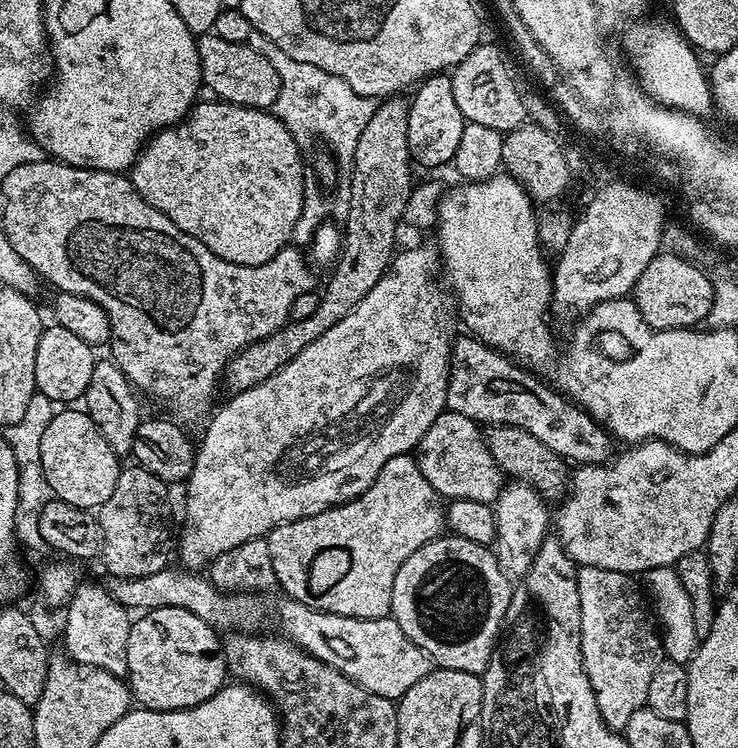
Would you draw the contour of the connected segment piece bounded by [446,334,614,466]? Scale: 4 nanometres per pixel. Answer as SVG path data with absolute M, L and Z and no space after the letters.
M471 334L457 335L452 342L452 368L448 372L448 389L446 390L447 411L466 414L466 418L476 421L481 426L518 426L526 430L526 434L534 434L542 442L542 446L550 446L554 454L563 456L565 461L573 465L603 464L613 455L614 440L606 431L605 425L599 424L589 412L579 404L568 399L555 387L543 384L527 367L513 362L509 357L476 339Z

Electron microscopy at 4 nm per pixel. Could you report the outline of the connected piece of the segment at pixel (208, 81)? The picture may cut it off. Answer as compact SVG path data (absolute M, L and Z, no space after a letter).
M204 34L199 37L196 49L200 55L200 74L202 84L208 88L213 97L225 100L227 104L237 104L247 108L271 109L272 103L278 98L278 70L270 66L258 50L247 44L226 42L226 38L218 38L214 34Z

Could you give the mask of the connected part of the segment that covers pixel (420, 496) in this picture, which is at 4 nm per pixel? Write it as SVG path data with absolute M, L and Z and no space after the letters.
M409 454L390 458L390 462L386 462L386 466L382 466L382 470L378 470L378 478L374 478L371 486L365 488L363 492L337 503L335 506L329 506L323 512L313 516L304 516L301 520L293 520L290 524L279 524L272 532L268 533L266 539L270 546L270 558L274 562L276 583L281 589L284 587L283 595L285 597L302 602L319 612L342 614L343 616L362 618L363 620L382 620L392 611L394 578L398 578L398 570L402 570L402 562L406 562L406 558L410 558L410 554L414 554L414 550L422 550L422 546L426 546L432 540L437 540L445 531L445 528L446 508L442 503L442 497L436 493L434 486L430 486L430 482L426 482L422 470L416 465L415 455Z

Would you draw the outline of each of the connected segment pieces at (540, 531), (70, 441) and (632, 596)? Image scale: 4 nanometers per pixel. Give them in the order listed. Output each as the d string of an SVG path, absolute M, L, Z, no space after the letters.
M508 482L500 490L500 496L494 502L496 514L496 539L494 551L500 569L509 578L527 577L530 566L546 539L550 530L550 508L543 496L540 496L529 484Z
M68 406L57 411L43 431L42 469L55 499L70 506L98 510L118 485L122 460L110 450L106 438L102 438L87 411L75 412L74 409Z
M581 567L576 573L580 603L580 649L584 659L584 672L590 678L598 710L608 727L613 730L623 730L626 722L630 722L630 714L647 705L650 677L654 675L654 670L662 659L661 634L642 596L640 601L635 586L628 580L631 579L623 572L601 568Z

